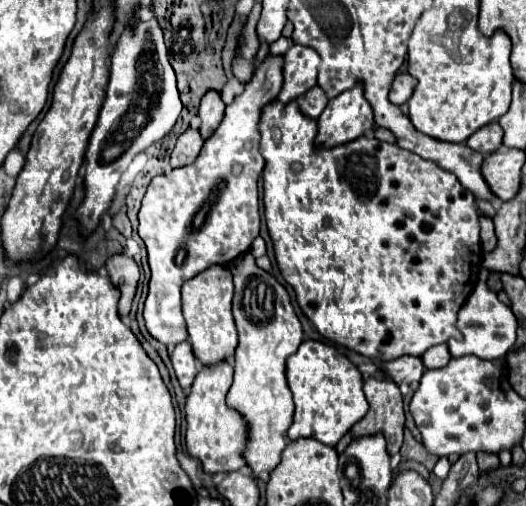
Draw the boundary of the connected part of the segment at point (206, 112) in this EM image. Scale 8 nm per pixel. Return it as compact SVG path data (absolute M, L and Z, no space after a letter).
M208 91L208 93L202 97L198 115L200 115L200 119L202 119L200 133L202 133L204 139L208 139L208 137L216 131L216 127L222 123L222 119L224 119L224 109L226 109L226 105L224 105L224 101L222 101L222 97L220 97L218 91Z

